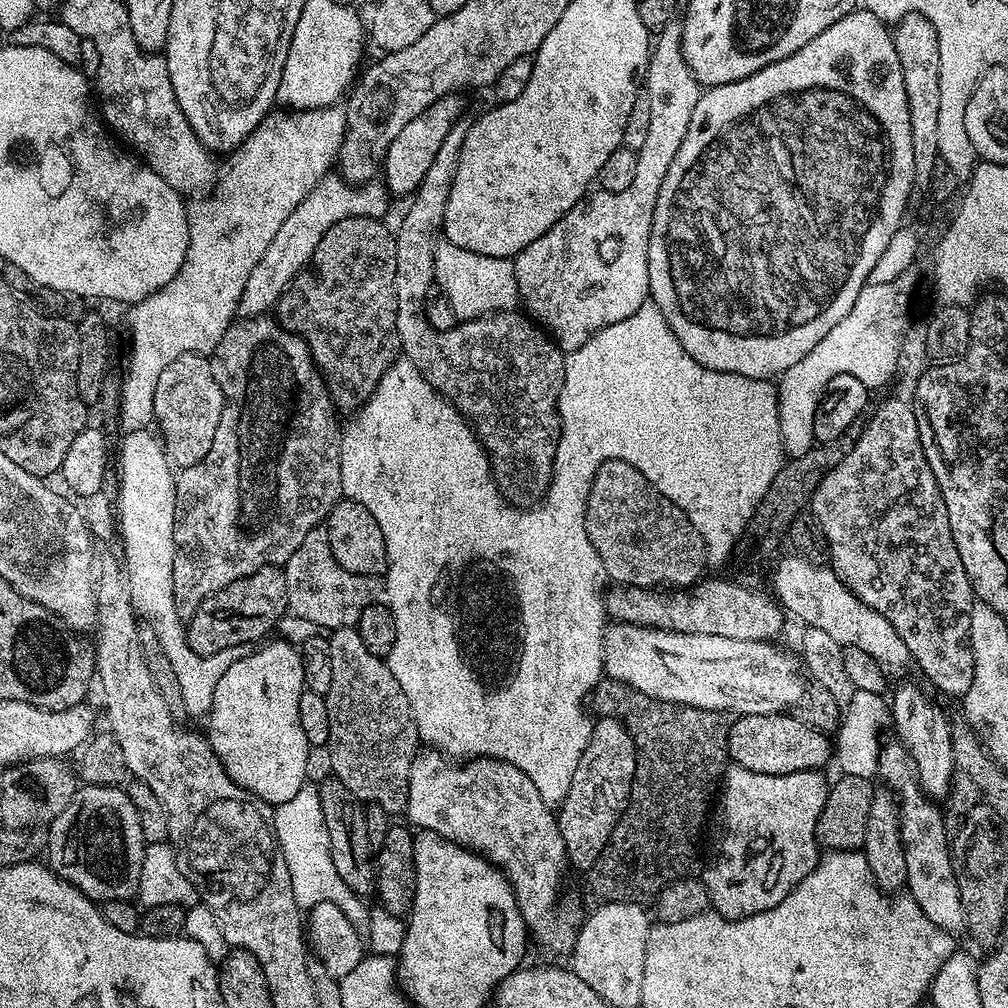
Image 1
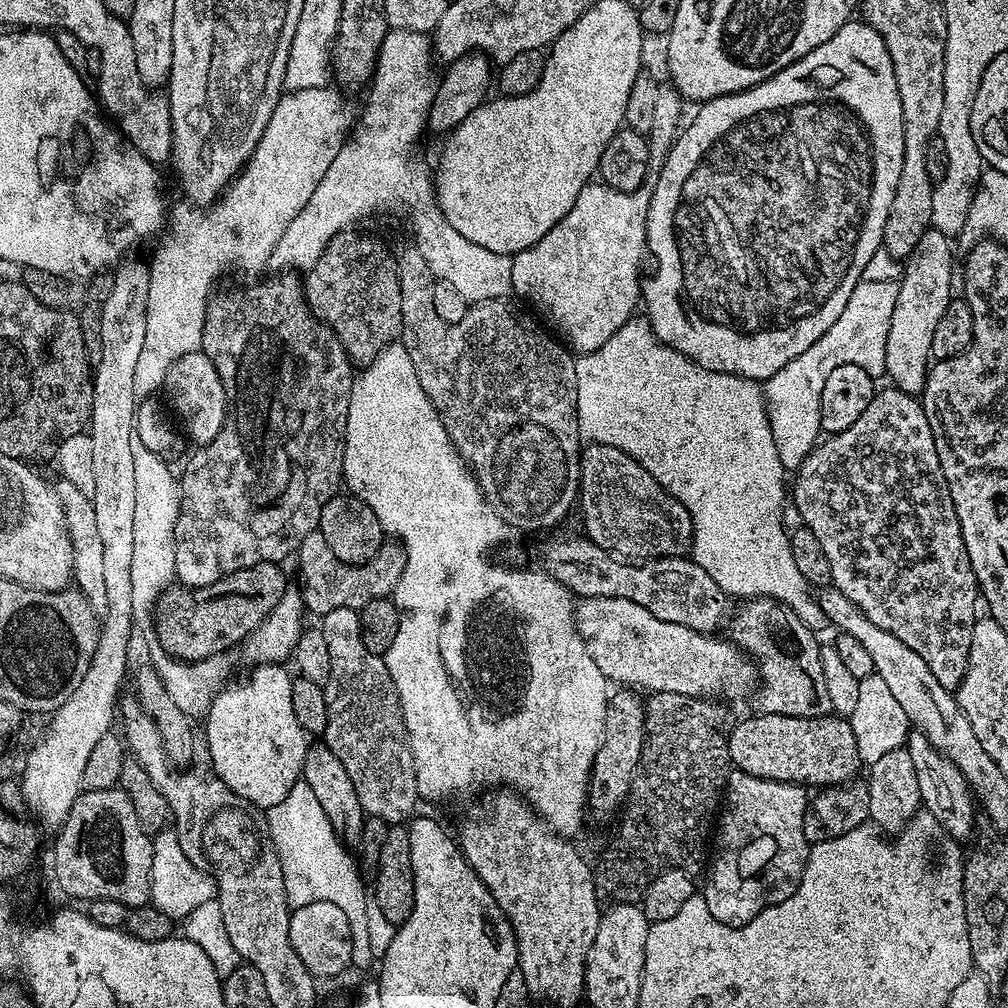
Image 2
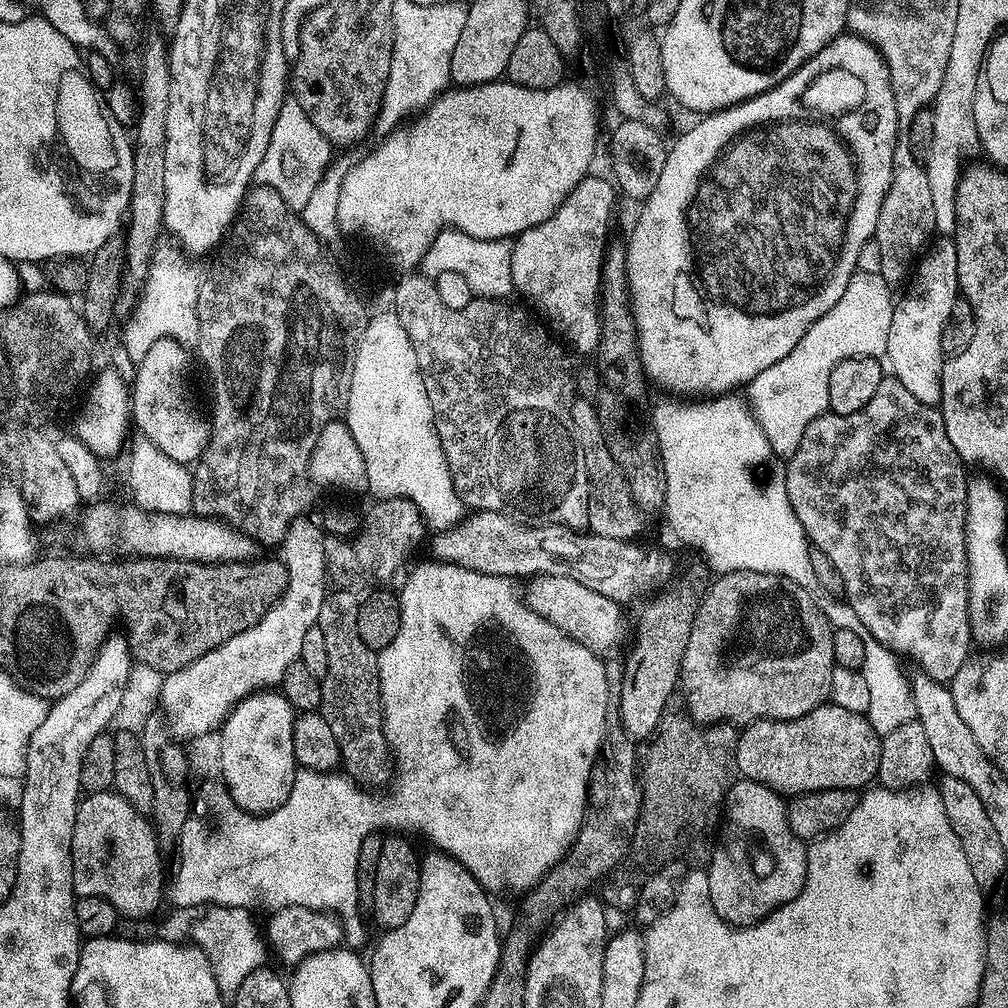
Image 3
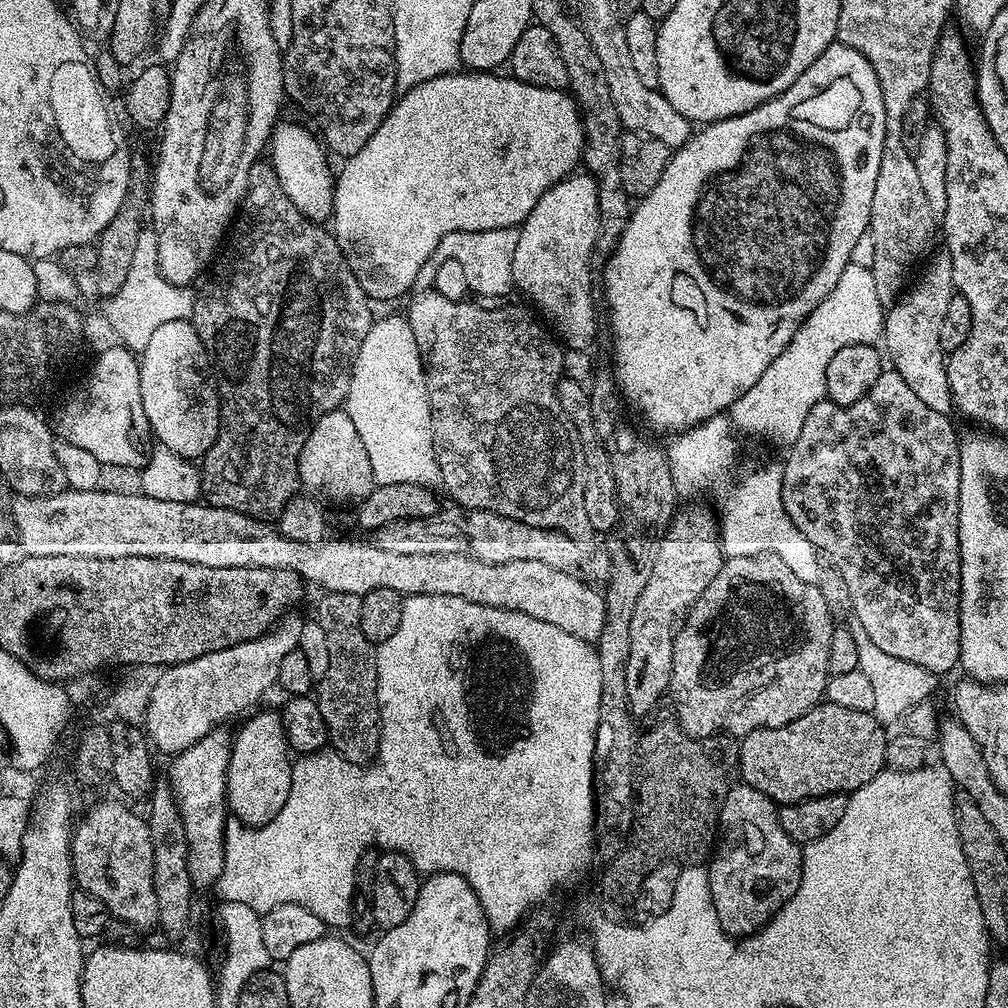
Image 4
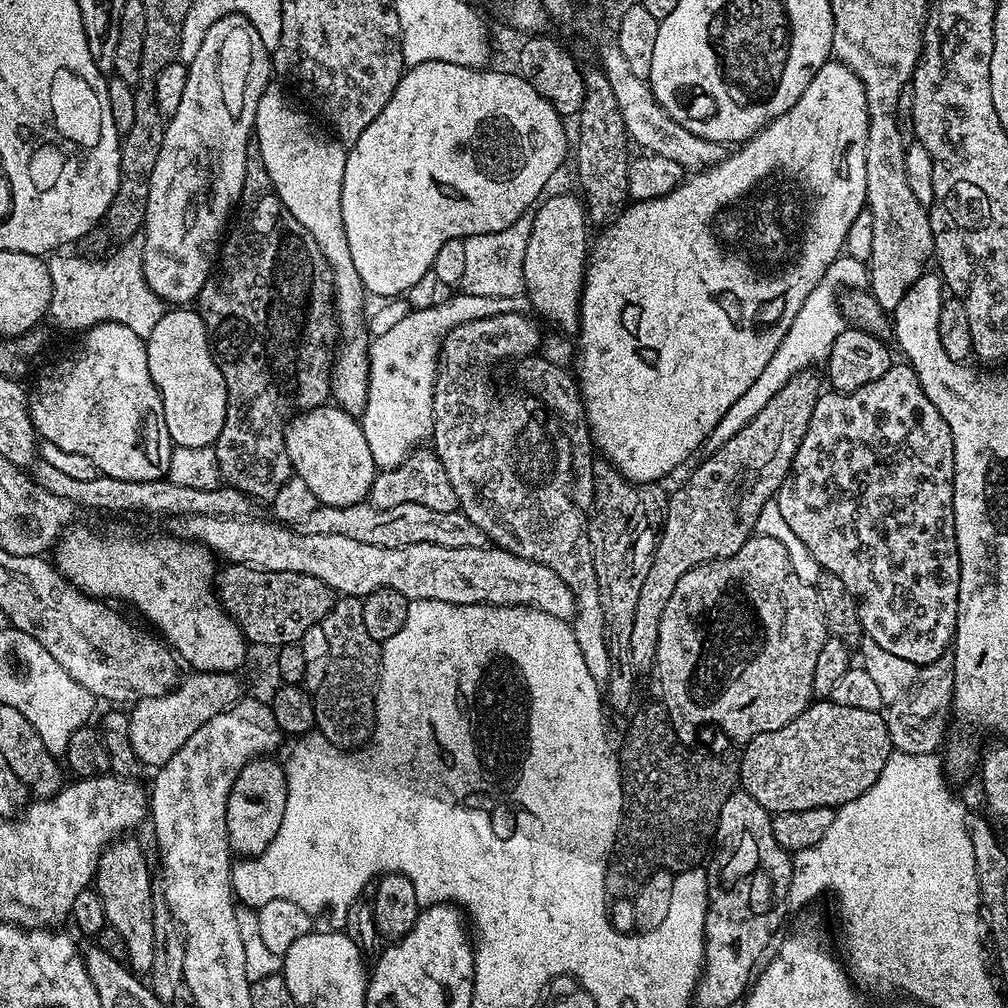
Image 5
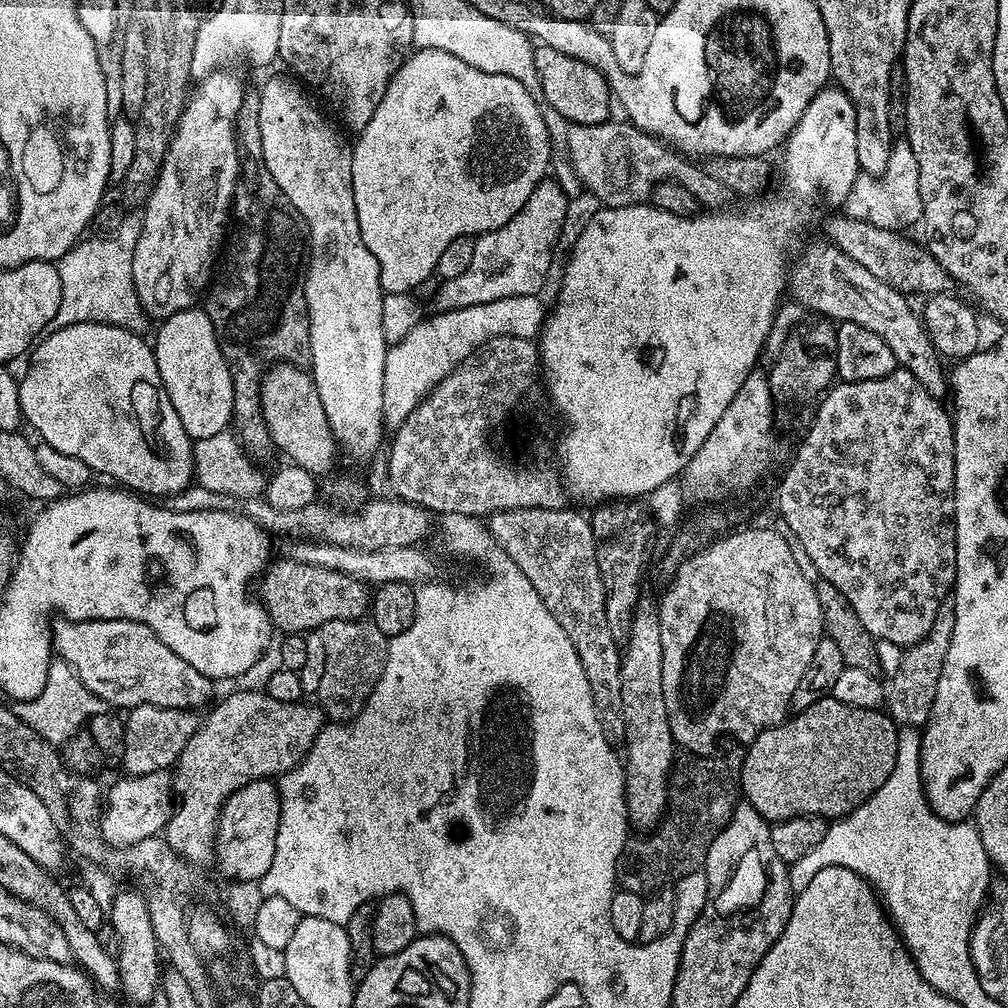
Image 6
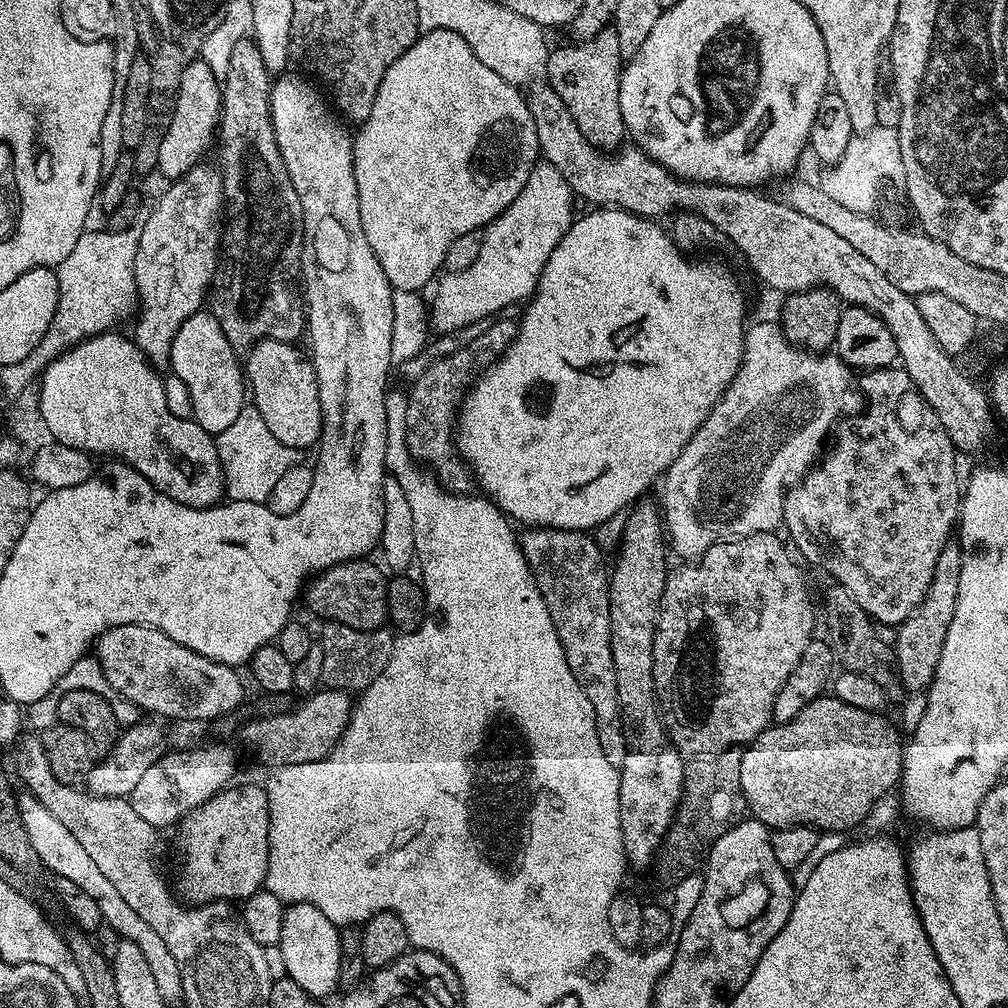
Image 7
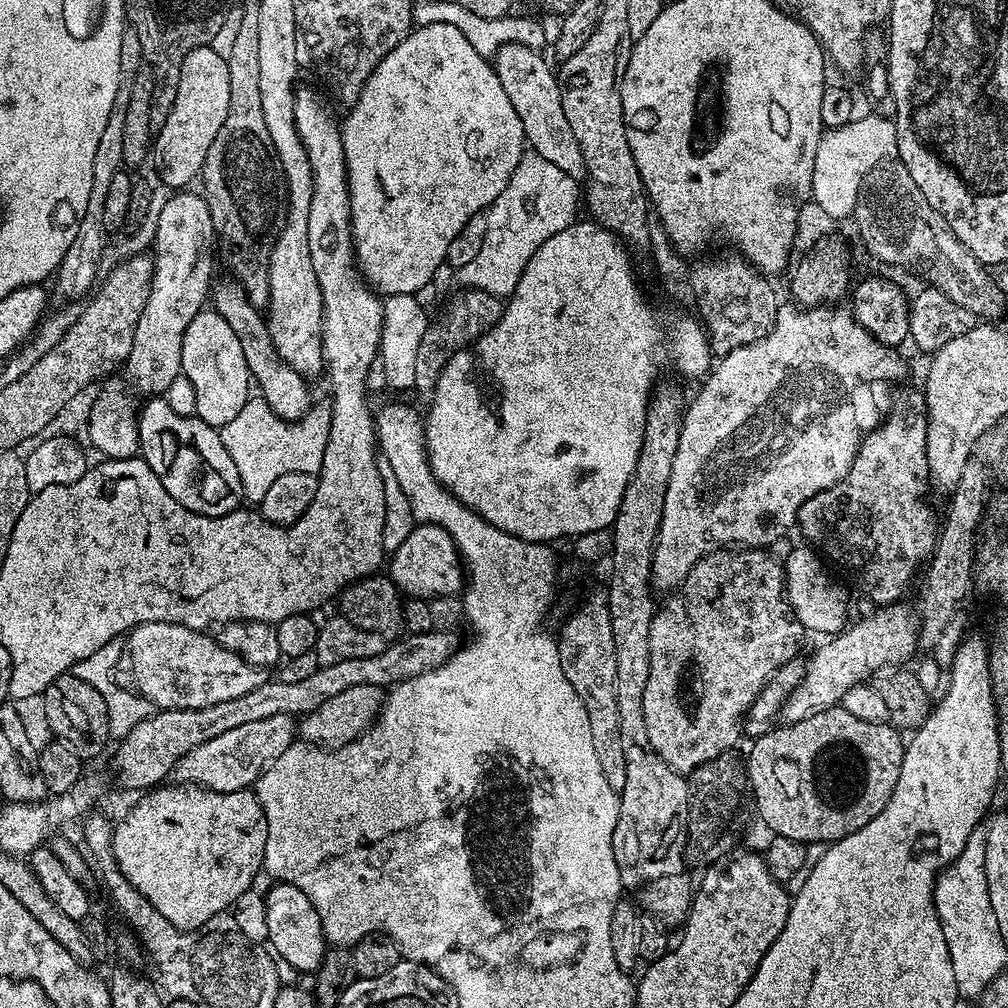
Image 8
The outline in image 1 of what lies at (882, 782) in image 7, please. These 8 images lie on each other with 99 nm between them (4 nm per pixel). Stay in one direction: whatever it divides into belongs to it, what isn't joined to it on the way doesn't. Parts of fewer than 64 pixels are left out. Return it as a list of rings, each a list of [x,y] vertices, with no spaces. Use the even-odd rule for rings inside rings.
[[[775,712],[774,714],[750,714],[736,716],[730,726],[728,735],[728,758],[731,763],[742,766],[746,770],[754,770],[758,774],[794,774],[795,772],[814,772],[823,769],[824,763],[834,756],[834,744],[825,733],[812,727],[807,719],[800,720],[793,714]]]

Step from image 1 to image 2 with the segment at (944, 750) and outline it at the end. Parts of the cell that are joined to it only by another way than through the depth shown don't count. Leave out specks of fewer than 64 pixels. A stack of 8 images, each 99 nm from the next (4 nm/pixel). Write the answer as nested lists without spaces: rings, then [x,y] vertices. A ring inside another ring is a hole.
[[[912,730],[908,733],[906,747],[911,760],[914,762],[914,774],[918,776],[918,794],[920,795],[923,811],[932,814],[940,824],[941,829],[947,834],[949,832],[954,839],[966,839],[976,828],[978,804],[973,797],[972,789],[968,787],[966,778],[962,778],[962,770],[958,770],[958,766],[954,766],[954,762],[950,762],[950,758],[946,758],[946,754],[942,754],[937,750],[919,730]]]

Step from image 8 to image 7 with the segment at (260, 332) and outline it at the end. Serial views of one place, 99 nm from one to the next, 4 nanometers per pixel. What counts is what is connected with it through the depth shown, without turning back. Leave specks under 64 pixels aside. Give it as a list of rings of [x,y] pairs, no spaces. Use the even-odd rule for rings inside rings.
[[[260,340],[246,352],[246,384],[250,389],[251,403],[262,414],[262,422],[270,429],[270,434],[286,446],[303,450],[317,443],[322,430],[322,406],[318,398],[318,378],[311,359],[296,349],[295,343],[287,340]]]

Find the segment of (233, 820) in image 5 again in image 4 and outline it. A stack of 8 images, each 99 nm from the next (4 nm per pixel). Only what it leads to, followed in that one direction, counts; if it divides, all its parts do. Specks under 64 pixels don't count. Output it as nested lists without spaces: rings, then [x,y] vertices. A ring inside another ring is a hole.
[[[260,712],[251,716],[234,732],[232,753],[228,759],[226,808],[249,828],[262,828],[275,818],[282,806],[286,806],[286,798],[290,798],[293,761],[288,760],[290,749],[288,739],[284,737],[281,713]]]

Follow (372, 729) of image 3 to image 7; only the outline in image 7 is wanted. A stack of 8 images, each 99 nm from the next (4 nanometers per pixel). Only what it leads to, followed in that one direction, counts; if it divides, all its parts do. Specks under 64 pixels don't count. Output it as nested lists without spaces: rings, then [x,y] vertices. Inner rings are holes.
[[[335,622],[325,623],[323,627],[318,632],[318,647],[322,650],[320,684],[324,688],[339,688],[349,694],[363,692],[372,685],[374,678],[382,674],[382,670],[386,670],[386,662],[390,662],[392,653],[393,633],[387,627],[363,632]]]

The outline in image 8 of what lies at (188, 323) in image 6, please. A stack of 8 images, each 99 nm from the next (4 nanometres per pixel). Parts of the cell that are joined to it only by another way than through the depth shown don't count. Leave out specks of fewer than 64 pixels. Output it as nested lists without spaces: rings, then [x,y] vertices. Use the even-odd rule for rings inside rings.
[[[197,322],[186,326],[186,334],[182,338],[182,376],[185,381],[188,379],[188,384],[192,387],[192,396],[196,399],[195,415],[211,428],[219,430],[226,426],[226,422],[235,418],[242,406],[246,406],[250,395],[250,377],[246,366],[246,354],[242,354],[242,342],[238,342],[238,334],[234,334],[234,330],[230,330],[230,326],[223,322],[215,323]]]

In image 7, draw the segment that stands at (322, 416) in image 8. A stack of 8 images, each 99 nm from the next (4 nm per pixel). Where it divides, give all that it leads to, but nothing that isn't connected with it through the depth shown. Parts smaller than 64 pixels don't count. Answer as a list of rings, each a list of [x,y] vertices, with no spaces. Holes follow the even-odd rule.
[[[246,406],[234,418],[234,426],[226,426],[222,434],[222,459],[224,462],[224,490],[228,500],[267,504],[270,490],[298,463],[297,449],[286,446],[270,434],[262,414],[254,406]]]

